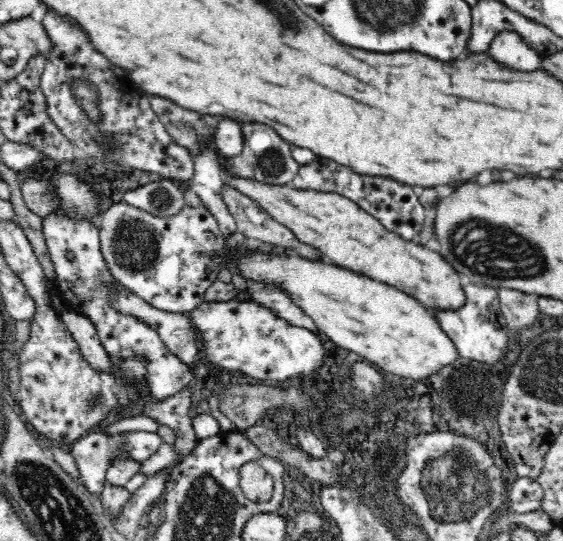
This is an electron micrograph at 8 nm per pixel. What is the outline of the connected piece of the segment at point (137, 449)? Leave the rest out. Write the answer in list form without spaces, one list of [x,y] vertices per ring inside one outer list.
[[[130,431],[118,435],[88,432],[73,443],[70,453],[76,462],[80,484],[86,489],[88,495],[100,499],[103,488],[106,486],[105,476],[110,466],[114,464],[114,460],[123,460],[123,462],[131,460],[131,462],[142,464],[158,450],[162,443],[160,435],[152,432]]]

